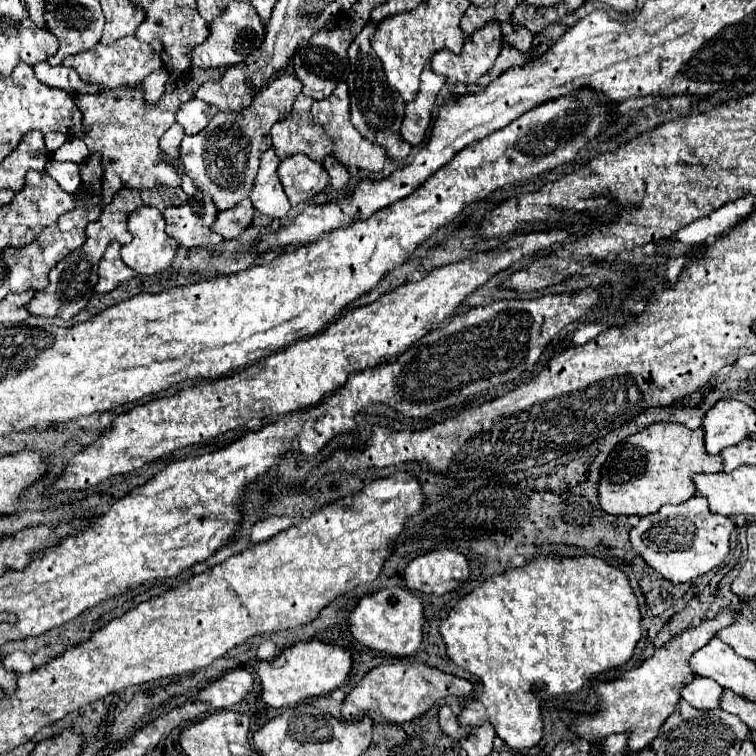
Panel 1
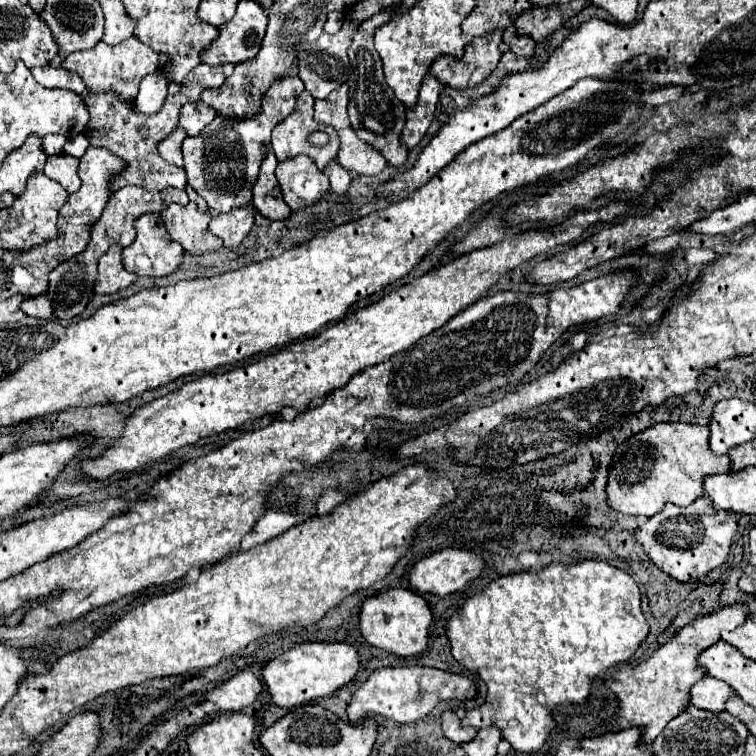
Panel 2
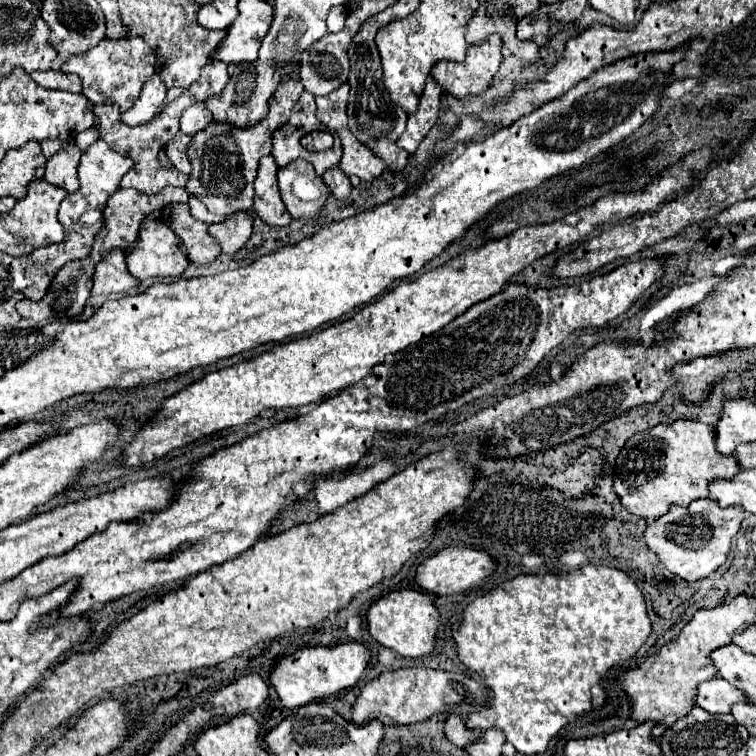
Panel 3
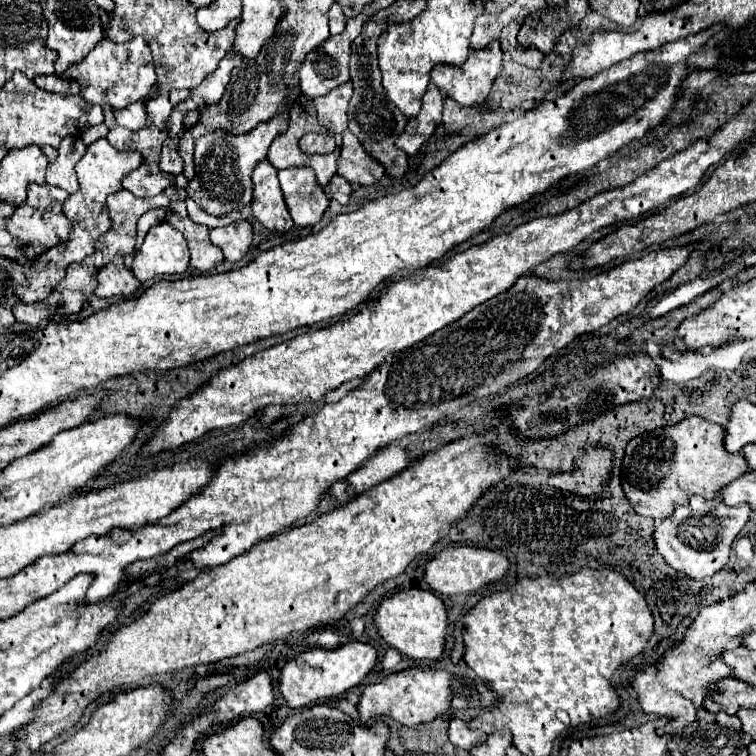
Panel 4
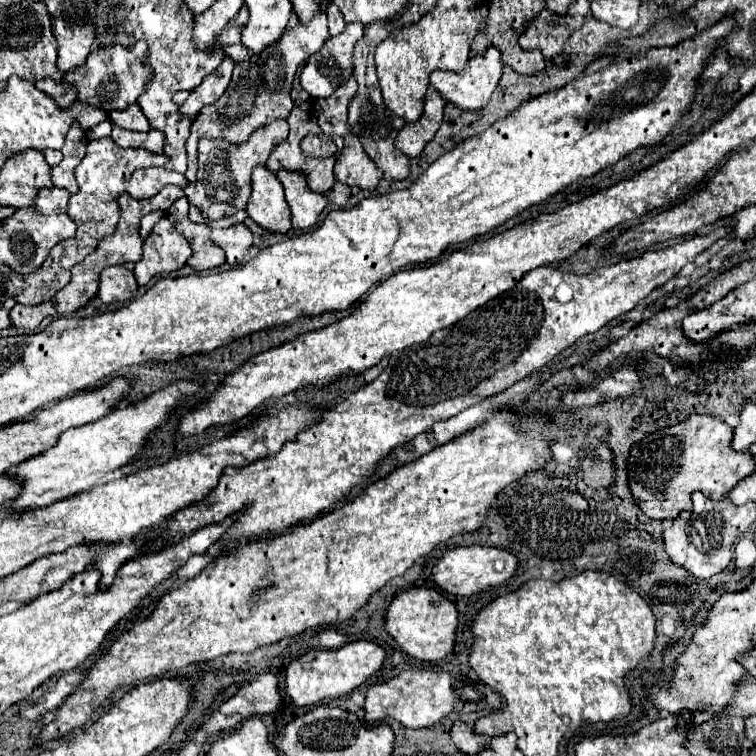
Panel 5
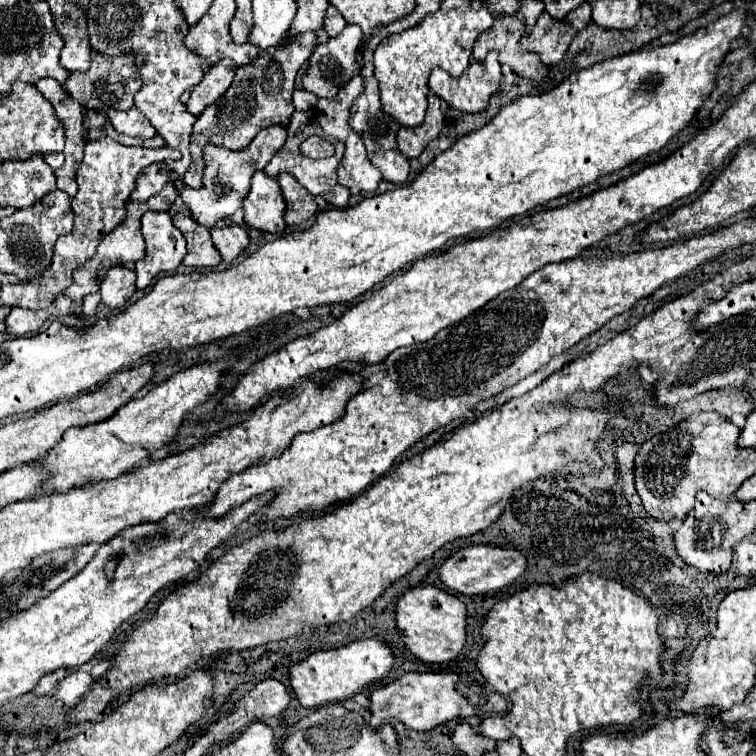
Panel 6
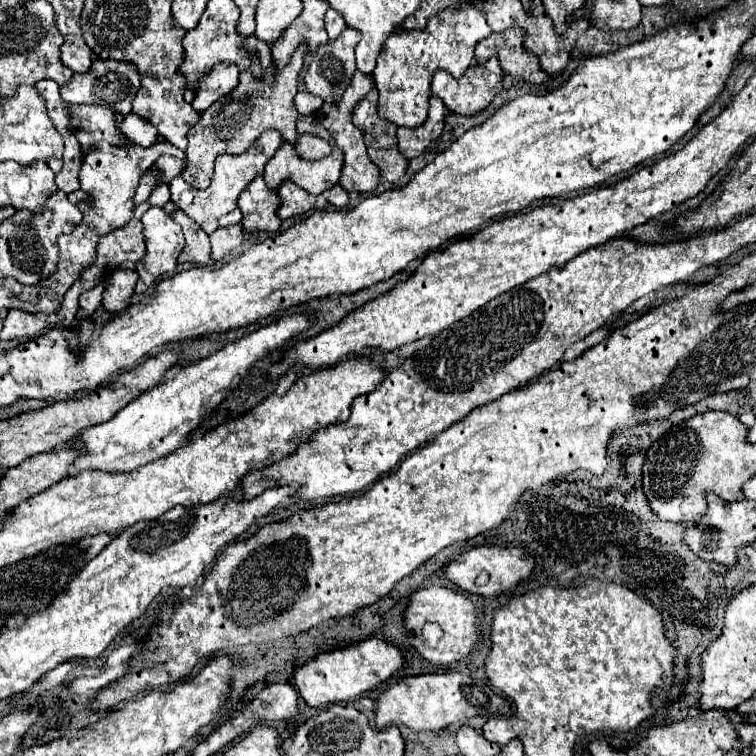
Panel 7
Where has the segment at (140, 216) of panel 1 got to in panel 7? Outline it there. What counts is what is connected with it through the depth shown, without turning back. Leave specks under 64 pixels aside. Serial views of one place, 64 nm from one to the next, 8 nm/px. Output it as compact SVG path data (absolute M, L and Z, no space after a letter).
M152 206L142 216L146 256L136 262L138 284L136 294L146 292L158 278L172 274L178 266L178 254L184 248L184 236L180 226L162 210Z

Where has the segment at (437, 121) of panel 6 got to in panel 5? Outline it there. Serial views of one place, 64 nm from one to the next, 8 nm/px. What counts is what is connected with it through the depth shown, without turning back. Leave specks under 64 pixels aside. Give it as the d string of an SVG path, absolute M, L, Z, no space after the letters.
M430 86L428 94L424 98L424 112L422 112L422 116L416 122L406 124L398 132L396 148L402 150L410 158L418 156L424 150L424 146L434 138L436 130L440 128L442 114L444 114L444 104L446 104L446 100Z

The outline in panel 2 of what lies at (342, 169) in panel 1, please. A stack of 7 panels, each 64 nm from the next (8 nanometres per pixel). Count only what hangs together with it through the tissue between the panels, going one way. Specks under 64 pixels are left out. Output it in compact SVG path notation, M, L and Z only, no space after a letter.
M330 160L324 166L324 174L330 178L330 186L332 186L334 192L344 194L348 190L348 186L350 186L350 174L336 160Z

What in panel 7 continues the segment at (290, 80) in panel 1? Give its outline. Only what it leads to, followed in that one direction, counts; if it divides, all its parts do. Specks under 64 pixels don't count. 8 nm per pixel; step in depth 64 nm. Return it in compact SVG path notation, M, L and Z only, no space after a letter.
M268 130L264 132L256 144L252 144L252 148L248 148L244 154L238 154L238 156L228 156L228 154L220 154L216 158L216 164L214 164L214 174L212 174L212 182L206 190L196 190L192 188L190 184L186 184L182 178L172 178L170 182L170 192L172 192L172 202L182 208L190 218L194 218L202 230L206 234L212 234L216 228L218 228L218 220L220 216L232 212L234 208L238 208L236 200L240 196L240 192L254 180L256 174L262 174L264 172L264 166L266 162L276 154L276 150L280 148L282 144L282 136L280 132L276 130Z

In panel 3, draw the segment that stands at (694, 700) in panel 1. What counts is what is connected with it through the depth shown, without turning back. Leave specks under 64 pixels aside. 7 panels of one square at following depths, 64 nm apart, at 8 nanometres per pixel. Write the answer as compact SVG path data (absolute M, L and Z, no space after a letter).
M712 678L700 684L696 694L696 704L714 714L728 714L730 706L738 702L746 702L746 696L724 678Z

